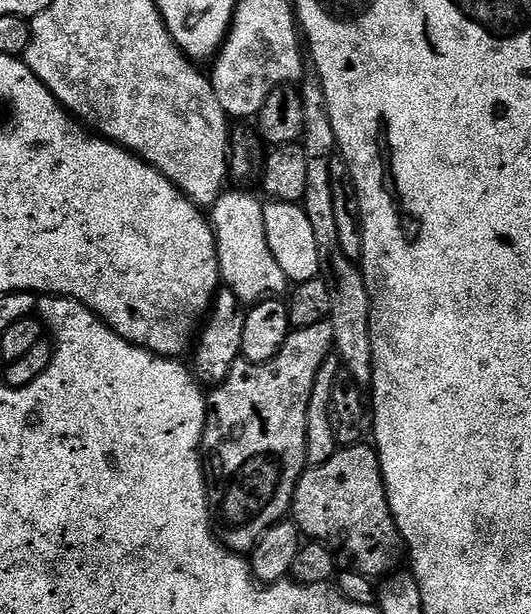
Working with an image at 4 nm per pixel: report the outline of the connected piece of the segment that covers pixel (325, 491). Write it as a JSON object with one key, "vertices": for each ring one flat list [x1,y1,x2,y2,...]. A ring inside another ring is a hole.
{"vertices":[[367,445,340,448,333,459,304,471,295,488,290,516,300,534,331,550,340,566,379,579,400,568,405,546,389,507,379,454]]}

